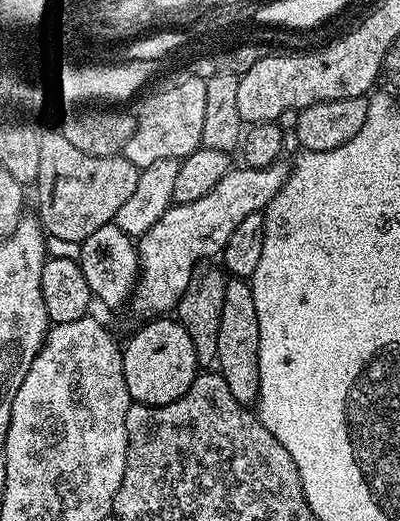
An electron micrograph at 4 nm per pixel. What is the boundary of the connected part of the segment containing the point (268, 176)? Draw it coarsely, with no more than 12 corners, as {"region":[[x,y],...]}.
{"region":[[289,163],[231,167],[136,244],[132,305],[177,309],[194,267],[265,210]]}

